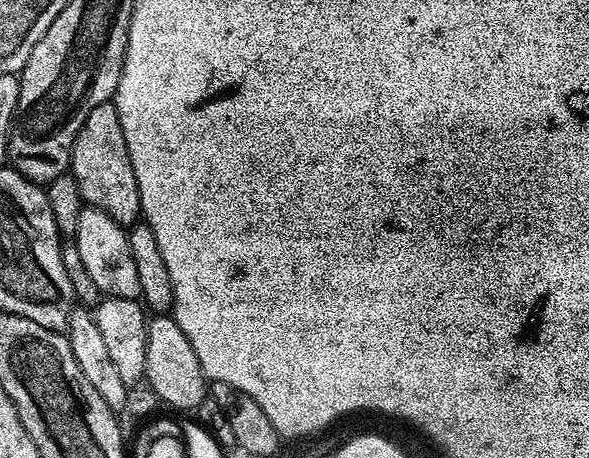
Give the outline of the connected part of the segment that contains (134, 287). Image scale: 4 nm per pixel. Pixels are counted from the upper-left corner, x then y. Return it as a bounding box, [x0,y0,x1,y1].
[72,207,141,299]

